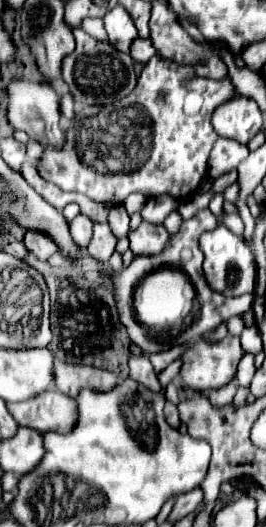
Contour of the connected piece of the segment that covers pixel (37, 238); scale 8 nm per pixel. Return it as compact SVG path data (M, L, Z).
M31 230L25 244L39 260L47 260L51 254L57 252L57 244L47 234L41 234L41 232L33 232Z

